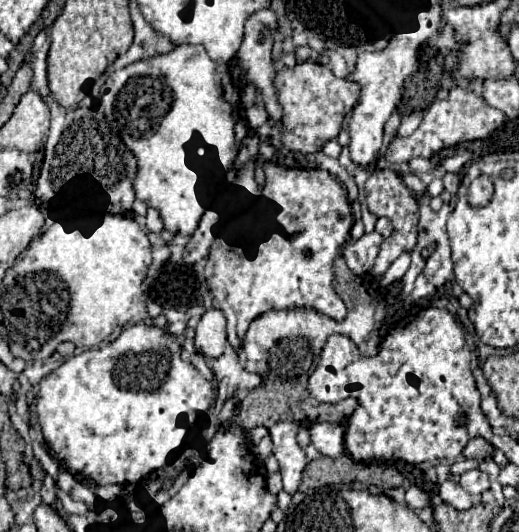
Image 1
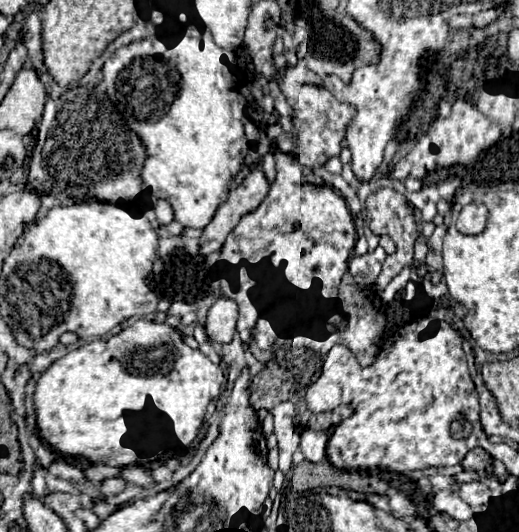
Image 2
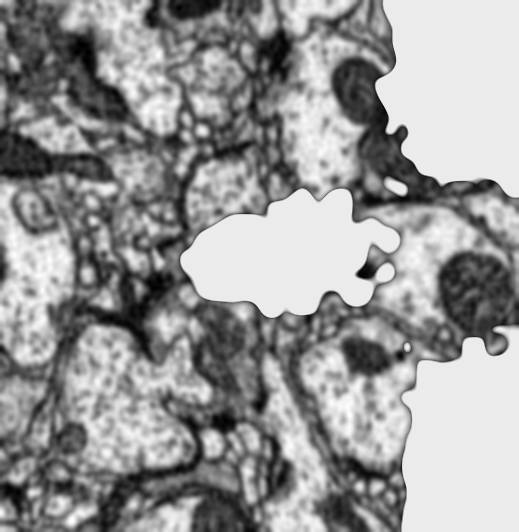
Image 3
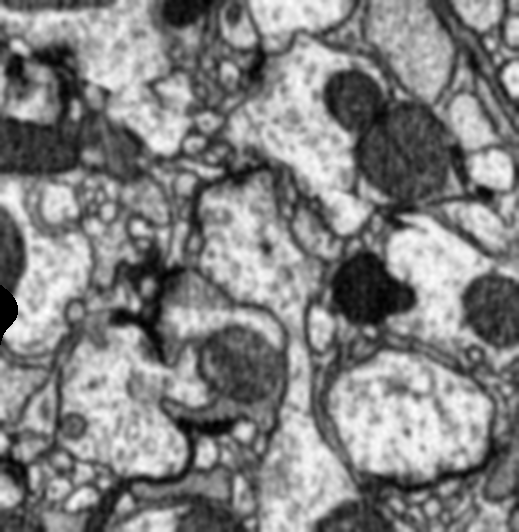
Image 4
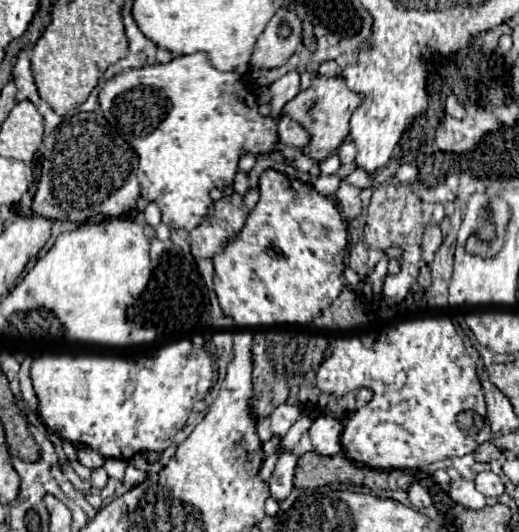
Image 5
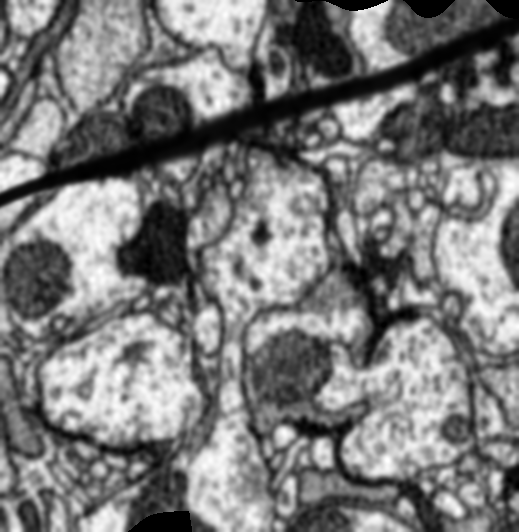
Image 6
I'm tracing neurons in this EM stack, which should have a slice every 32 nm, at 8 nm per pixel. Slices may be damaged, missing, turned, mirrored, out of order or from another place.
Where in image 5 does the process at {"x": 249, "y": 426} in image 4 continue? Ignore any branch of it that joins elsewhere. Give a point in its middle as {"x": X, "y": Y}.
{"x": 283, "y": 417}

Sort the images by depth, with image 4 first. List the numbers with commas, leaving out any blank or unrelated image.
4, 6, 5, 3, 2, 1

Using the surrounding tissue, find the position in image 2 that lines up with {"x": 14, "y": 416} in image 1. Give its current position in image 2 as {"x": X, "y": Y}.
{"x": 10, "y": 403}

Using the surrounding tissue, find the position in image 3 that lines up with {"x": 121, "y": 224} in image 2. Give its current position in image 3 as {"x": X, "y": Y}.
{"x": 387, "y": 218}

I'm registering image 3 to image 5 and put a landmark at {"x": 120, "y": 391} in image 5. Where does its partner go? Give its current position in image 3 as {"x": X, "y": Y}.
{"x": 379, "y": 402}

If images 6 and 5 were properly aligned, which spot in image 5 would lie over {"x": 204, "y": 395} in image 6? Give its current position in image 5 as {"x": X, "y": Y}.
{"x": 212, "y": 370}

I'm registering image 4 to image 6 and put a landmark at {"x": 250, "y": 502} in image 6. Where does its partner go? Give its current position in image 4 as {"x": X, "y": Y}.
{"x": 279, "y": 498}

